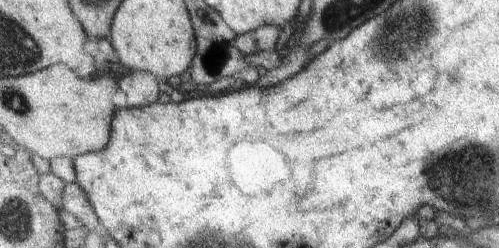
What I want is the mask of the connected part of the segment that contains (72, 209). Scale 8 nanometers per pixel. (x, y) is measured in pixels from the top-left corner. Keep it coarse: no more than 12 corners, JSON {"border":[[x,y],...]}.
{"border":[[79,184],[63,188],[63,209],[88,232],[95,232],[99,218]]}

